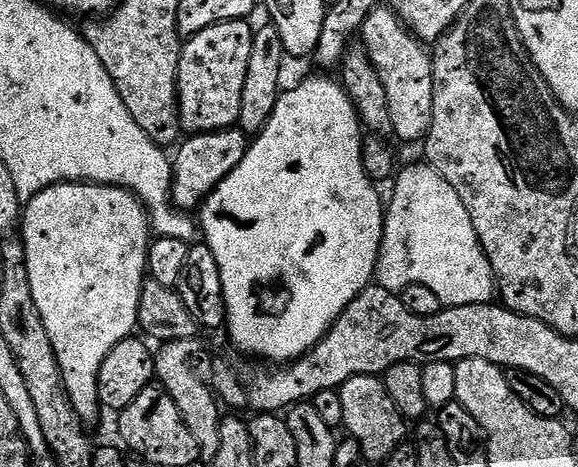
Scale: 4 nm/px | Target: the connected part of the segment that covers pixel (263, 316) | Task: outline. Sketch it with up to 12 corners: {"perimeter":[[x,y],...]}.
{"perimeter":[[287,87],[201,201],[225,327],[310,351],[378,262],[364,129]]}

